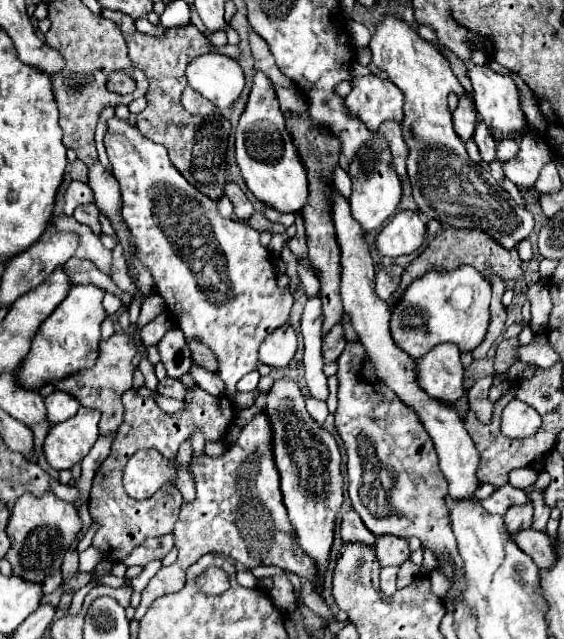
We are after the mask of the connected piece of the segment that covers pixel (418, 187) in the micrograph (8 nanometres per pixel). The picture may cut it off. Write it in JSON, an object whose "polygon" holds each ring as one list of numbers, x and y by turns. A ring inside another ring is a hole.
{"polygon":[[386,16,376,26,376,34,368,48,372,50,372,64,386,70,388,78,406,98,402,136,408,146,408,176,418,210,426,218,436,218,458,230,482,230,506,250,528,238,534,228,532,214,524,206,516,204,514,198,502,190,500,182,468,156,464,142,454,132,448,94,454,92,461,98,464,89,454,76,446,56,396,16]]}

